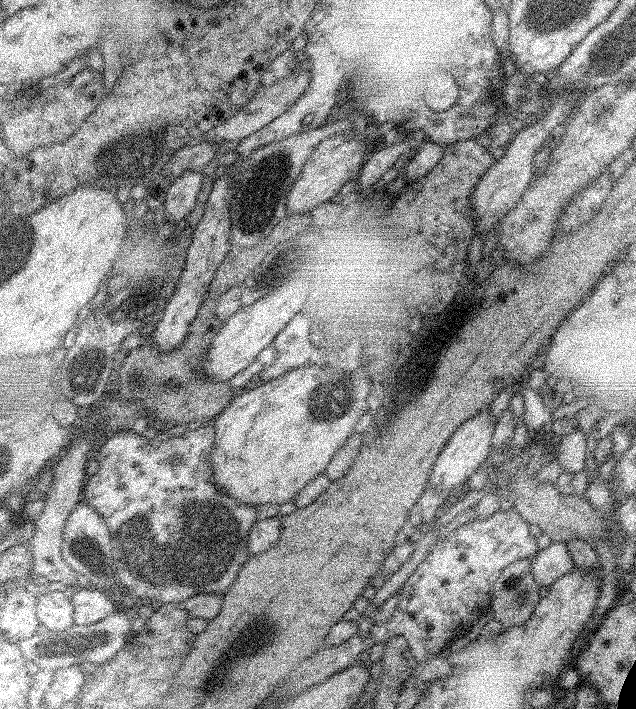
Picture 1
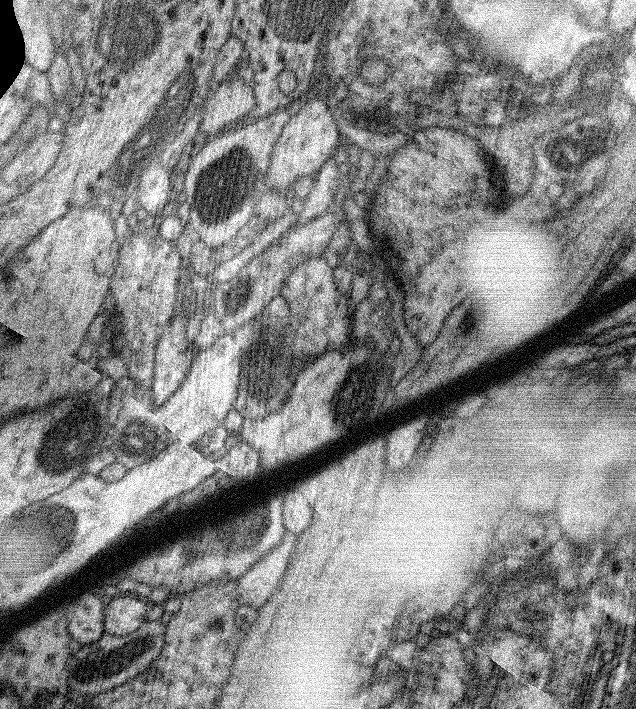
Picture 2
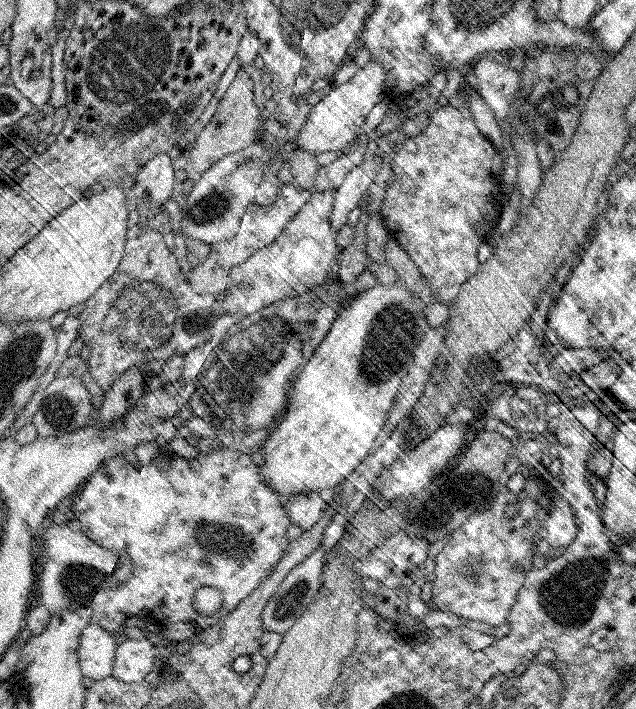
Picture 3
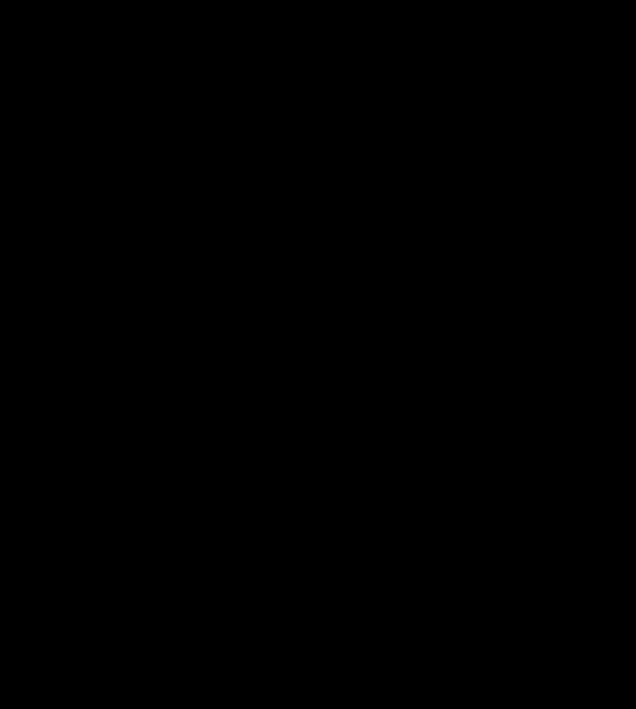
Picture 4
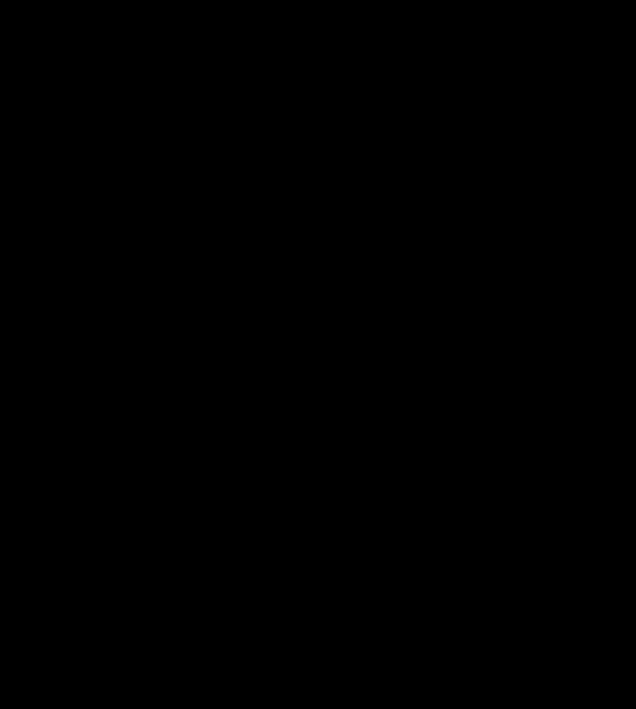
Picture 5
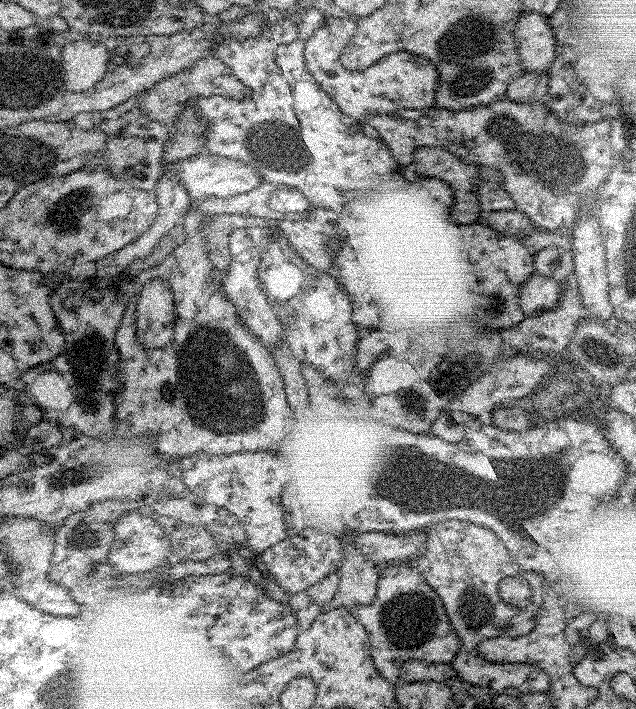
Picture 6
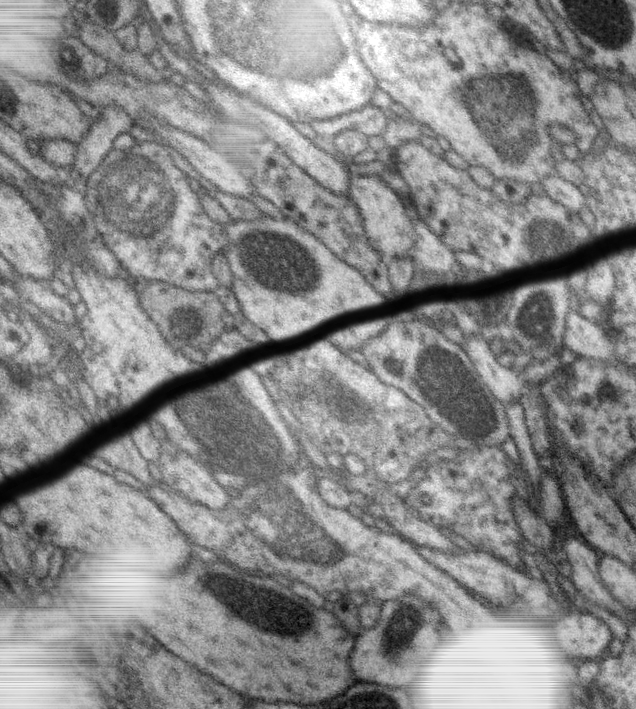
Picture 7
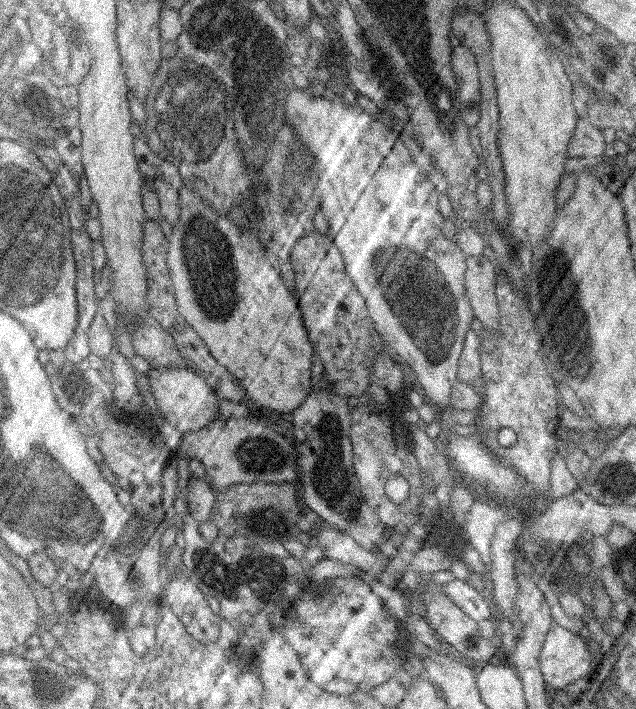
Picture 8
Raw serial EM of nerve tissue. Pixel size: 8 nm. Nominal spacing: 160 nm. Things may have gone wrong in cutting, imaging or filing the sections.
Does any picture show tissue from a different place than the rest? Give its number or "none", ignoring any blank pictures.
6

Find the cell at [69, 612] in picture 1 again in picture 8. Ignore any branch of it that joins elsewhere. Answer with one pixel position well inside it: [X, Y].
[565, 658]

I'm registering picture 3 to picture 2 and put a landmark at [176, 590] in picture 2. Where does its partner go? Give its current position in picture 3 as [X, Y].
[193, 634]

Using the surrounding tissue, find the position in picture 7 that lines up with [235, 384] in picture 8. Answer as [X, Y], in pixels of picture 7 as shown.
[372, 293]

